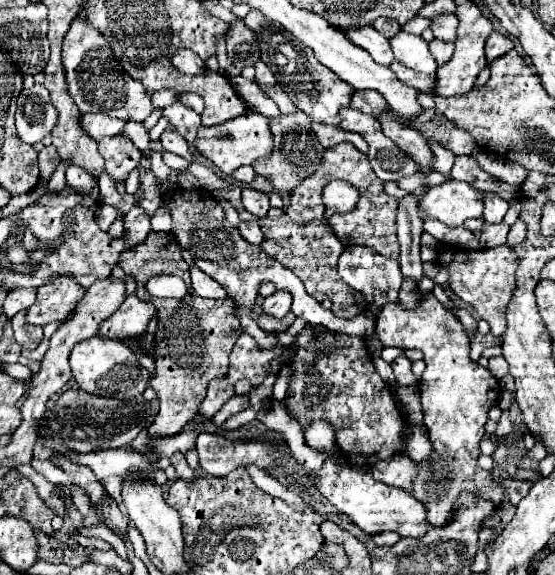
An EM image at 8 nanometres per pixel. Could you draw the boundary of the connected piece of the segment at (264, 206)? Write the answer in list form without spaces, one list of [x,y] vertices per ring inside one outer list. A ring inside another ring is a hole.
[[[243,188],[243,206],[247,212],[263,218],[267,216],[267,210],[269,210],[269,198],[263,194],[263,192],[257,192],[253,188]]]

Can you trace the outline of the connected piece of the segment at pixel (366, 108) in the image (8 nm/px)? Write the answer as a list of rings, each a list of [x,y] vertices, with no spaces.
[[[361,90],[361,92],[353,94],[351,108],[357,108],[357,110],[361,110],[365,114],[371,114],[371,116],[379,116],[389,106],[387,106],[387,102],[385,102],[385,98],[381,94],[377,94],[373,90]]]

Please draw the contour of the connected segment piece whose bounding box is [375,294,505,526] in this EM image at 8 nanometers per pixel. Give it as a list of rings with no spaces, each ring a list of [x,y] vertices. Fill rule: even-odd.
[[[433,294],[425,296],[415,310],[405,310],[401,304],[385,304],[375,332],[385,346],[397,348],[419,348],[425,354],[427,370],[419,380],[419,394],[425,414],[427,436],[433,444],[431,456],[419,464],[417,478],[413,478],[411,494],[425,506],[427,522],[431,526],[445,526],[447,518],[457,510],[457,494],[477,490],[481,498],[497,502],[505,498],[505,488],[493,482],[491,472],[477,466],[479,444],[485,436],[487,412],[499,396],[497,378],[483,366],[469,358],[469,338],[459,318],[447,312]]]

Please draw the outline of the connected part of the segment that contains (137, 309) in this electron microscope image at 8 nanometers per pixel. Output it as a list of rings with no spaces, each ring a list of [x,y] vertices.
[[[131,294],[125,298],[125,302],[119,306],[119,310],[101,326],[103,336],[123,340],[137,336],[147,330],[149,320],[157,314],[157,308],[151,302],[145,302],[137,298],[137,294]]]

